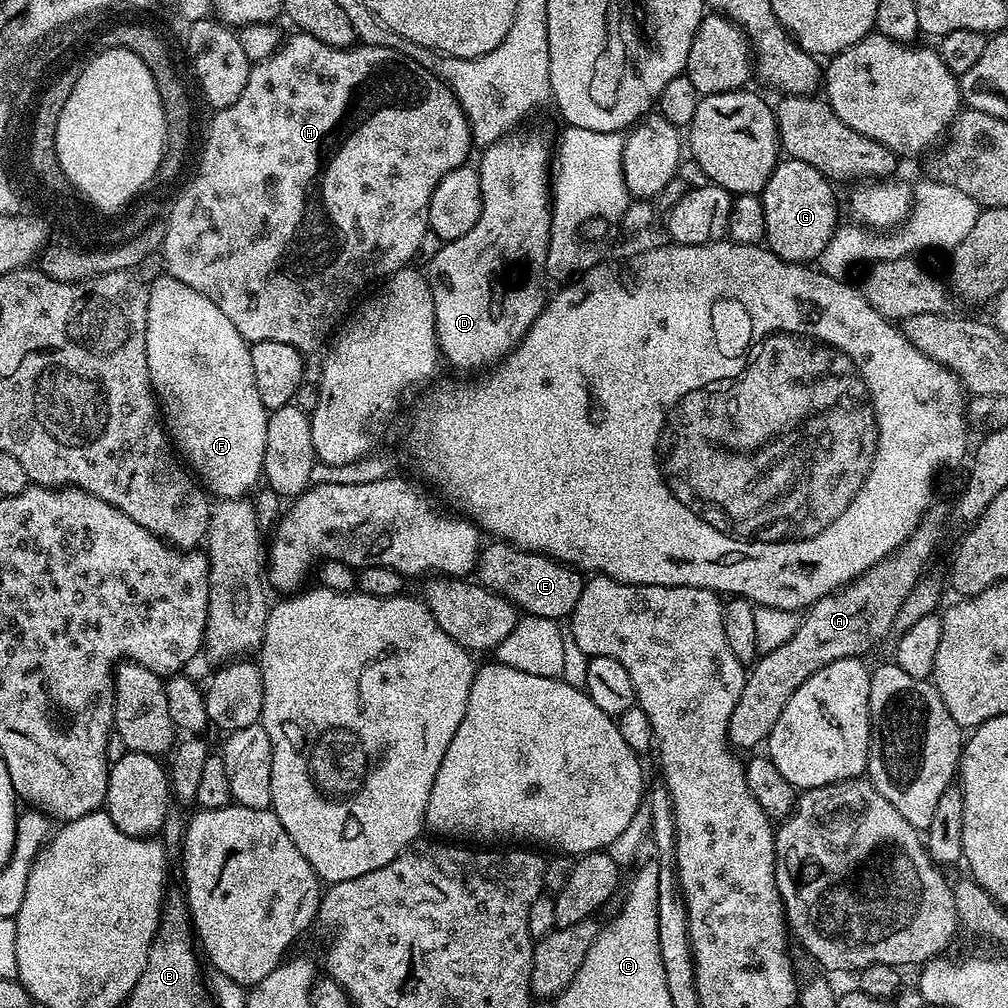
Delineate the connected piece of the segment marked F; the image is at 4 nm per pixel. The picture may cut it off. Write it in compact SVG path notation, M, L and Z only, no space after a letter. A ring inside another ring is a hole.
M161 274L147 289L146 362L152 375L153 393L166 417L171 443L213 497L225 500L247 497L262 480L269 414L269 409L262 406L262 398L258 398L258 386L254 386L249 341L238 334L234 322L210 298L198 294L198 290L190 290L186 282Z

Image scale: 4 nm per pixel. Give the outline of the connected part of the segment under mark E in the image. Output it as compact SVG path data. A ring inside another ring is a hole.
M488 543L483 545L474 569L475 579L483 588L504 596L521 613L530 616L541 616L557 622L571 617L584 589L585 577L577 569L570 564L563 564L561 560L554 560L543 552L527 552L517 544Z

